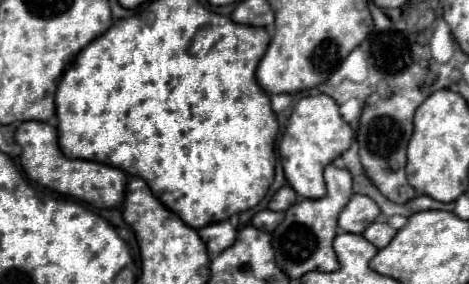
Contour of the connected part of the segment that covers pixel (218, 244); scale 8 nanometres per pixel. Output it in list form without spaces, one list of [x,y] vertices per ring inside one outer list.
[[[221,221],[199,229],[199,235],[207,243],[209,253],[217,255],[225,247],[229,247],[229,243],[233,243],[233,239],[237,237],[237,227],[233,227],[229,221]]]

